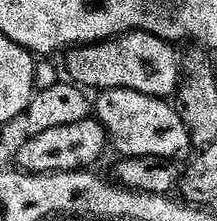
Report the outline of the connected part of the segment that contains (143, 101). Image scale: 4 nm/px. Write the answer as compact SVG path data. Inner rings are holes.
M103 90L97 95L92 106L99 124L106 130L106 136L112 150L122 158L164 158L178 160L178 157L191 149L191 140L175 107L165 98L153 98L131 90Z

